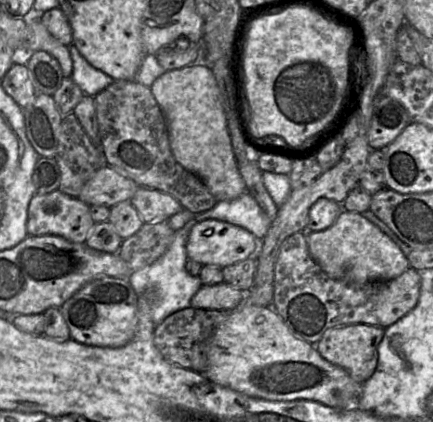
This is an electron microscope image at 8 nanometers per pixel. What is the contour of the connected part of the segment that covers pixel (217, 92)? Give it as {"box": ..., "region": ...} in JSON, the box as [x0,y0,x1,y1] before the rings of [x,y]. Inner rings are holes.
{"box":[150,65,247,201],"region":[[[189,65],[167,71],[150,87],[164,114],[170,148],[176,161],[197,175],[218,201],[240,197],[247,191],[231,144],[224,95],[208,65]]]}

